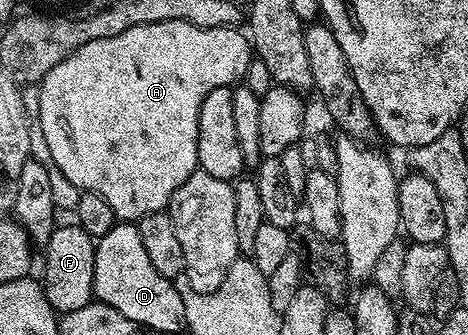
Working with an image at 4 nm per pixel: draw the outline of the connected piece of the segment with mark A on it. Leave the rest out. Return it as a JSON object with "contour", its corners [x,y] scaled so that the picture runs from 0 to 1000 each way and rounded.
{"contour":[[[376,54],[374,60],[357,60],[355,66],[310,66],[303,78],[284,78],[271,93],[259,96],[254,104],[237,107],[224,116],[194,119],[190,128],[179,128],[154,161],[141,167],[130,188],[118,191],[103,215],[98,215],[94,233],[83,245],[83,263],[88,272],[79,281],[79,352],[75,340],[75,364],[88,373],[88,412],[96,421],[96,436],[105,445],[103,481],[150,543],[156,555],[167,555],[162,564],[173,573],[205,573],[212,585],[220,585],[220,597],[229,597],[229,609],[237,609],[244,642],[259,657],[297,657],[308,639],[342,639],[361,612],[361,600],[370,594],[370,579],[391,549],[391,537],[400,537],[412,522],[412,510],[423,504],[421,490],[421,397],[425,394],[425,322],[434,310],[434,299],[442,287],[442,275],[451,275],[459,263],[476,263],[479,257],[496,260],[500,251],[513,248],[521,236],[528,203],[536,182],[536,125],[521,99],[513,101],[513,87],[491,84],[479,78],[476,84],[425,84],[417,72],[408,72],[400,60]]]}

